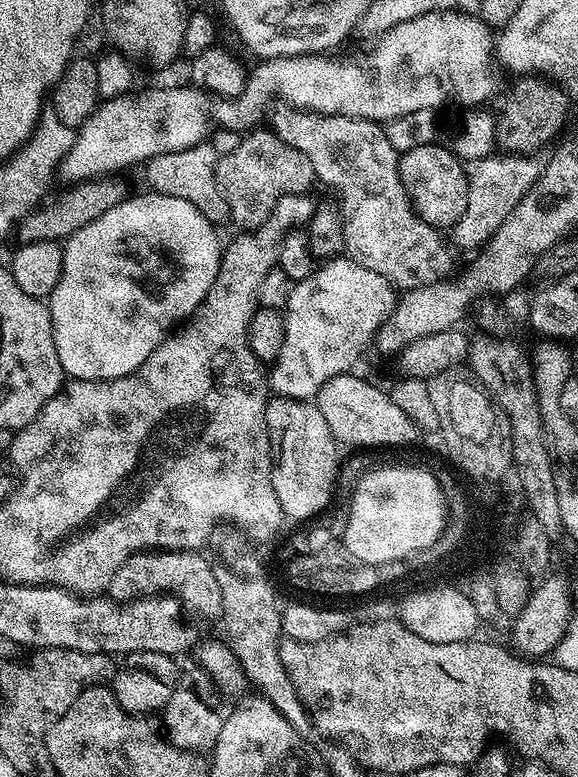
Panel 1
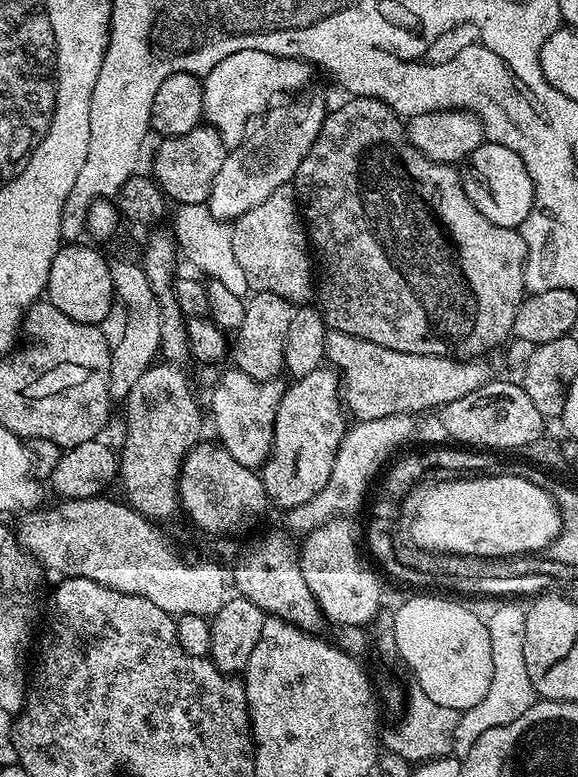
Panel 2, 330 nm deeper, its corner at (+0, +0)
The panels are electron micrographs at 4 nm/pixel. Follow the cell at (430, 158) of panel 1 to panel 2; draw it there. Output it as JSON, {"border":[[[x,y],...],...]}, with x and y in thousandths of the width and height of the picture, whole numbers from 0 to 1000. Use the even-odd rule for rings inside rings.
{"border":[[[839,183],[827,188],[810,202],[799,216],[803,248],[806,255],[848,286],[862,291],[898,295],[920,269],[920,230],[896,198],[889,193],[875,193],[875,188],[862,188]]]}

